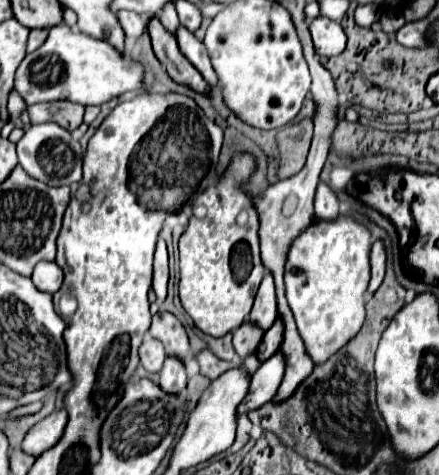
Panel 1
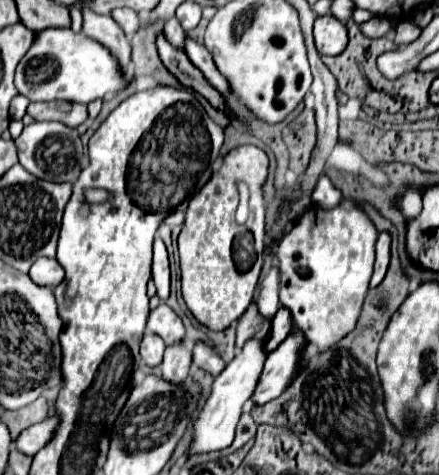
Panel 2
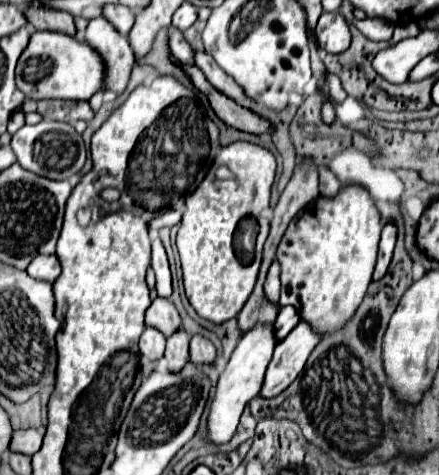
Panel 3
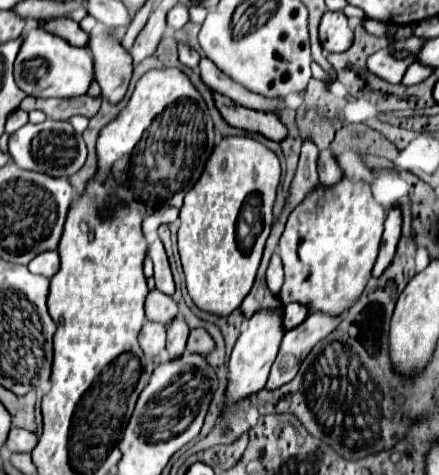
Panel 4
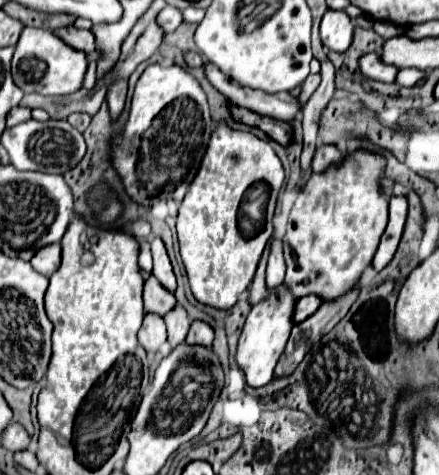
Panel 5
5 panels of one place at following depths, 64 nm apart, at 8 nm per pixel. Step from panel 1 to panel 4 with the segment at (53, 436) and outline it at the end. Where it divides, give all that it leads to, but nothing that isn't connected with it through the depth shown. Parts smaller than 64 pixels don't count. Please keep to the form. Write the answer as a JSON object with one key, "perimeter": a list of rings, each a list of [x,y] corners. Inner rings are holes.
{"perimeter":[[[12,428],[6,440],[6,448],[10,452],[32,452],[36,444],[38,444],[38,436],[24,428]]]}

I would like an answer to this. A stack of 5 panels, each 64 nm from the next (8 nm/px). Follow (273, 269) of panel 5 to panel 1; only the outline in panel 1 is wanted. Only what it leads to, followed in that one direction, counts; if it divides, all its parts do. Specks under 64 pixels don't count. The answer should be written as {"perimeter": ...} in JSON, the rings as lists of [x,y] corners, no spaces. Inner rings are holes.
{"perimeter":[[[270,274],[264,276],[256,300],[254,300],[254,308],[250,312],[250,322],[254,326],[258,326],[260,330],[268,330],[274,320],[278,318],[278,310],[276,310],[276,294],[274,294],[274,280]]]}

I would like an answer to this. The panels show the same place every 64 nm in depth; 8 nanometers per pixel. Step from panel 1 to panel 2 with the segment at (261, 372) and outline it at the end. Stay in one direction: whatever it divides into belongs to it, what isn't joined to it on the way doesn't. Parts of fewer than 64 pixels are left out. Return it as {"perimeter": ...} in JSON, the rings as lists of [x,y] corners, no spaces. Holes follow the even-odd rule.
{"perimeter":[[[296,330],[274,352],[268,354],[268,360],[264,362],[264,372],[260,374],[260,380],[256,384],[256,392],[250,398],[254,404],[266,404],[278,398],[288,388],[296,372],[300,350],[304,346],[306,338],[300,330]]]}

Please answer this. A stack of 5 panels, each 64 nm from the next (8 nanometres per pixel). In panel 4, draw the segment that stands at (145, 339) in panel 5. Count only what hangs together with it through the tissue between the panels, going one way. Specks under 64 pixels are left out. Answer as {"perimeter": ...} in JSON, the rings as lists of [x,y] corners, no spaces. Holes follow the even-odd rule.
{"perimeter":[[[146,322],[138,340],[146,356],[158,356],[166,344],[166,328],[156,322]]]}

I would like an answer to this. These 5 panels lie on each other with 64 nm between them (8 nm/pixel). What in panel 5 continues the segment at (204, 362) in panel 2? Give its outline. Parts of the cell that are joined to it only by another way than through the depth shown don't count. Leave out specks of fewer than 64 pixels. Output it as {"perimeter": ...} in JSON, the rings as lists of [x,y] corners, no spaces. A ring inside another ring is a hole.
{"perimeter":[[[192,322],[190,326],[190,332],[188,332],[188,338],[186,342],[192,344],[192,346],[212,346],[212,340],[214,340],[214,330],[204,324],[204,322]]]}

